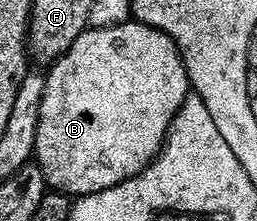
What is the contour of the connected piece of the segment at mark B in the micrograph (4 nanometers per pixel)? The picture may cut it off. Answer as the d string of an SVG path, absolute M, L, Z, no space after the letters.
M129 20L117 26L94 26L86 28L74 40L74 44L70 44L70 48L66 53L61 54L59 58L55 59L46 70L44 91L42 92L40 111L38 112L36 149L34 151L34 162L39 166L45 183L53 191L69 196L79 196L82 194L102 192L122 180L132 178L137 171L143 169L155 157L160 146L163 145L163 139L168 131L168 125L172 122L173 115L176 114L188 93L190 93L188 74L184 71L184 66L180 63L180 55L176 52L176 46L160 30L146 25L145 22L137 22L135 20Z

